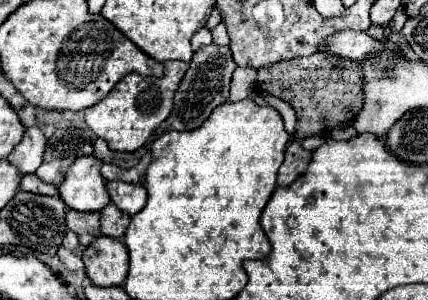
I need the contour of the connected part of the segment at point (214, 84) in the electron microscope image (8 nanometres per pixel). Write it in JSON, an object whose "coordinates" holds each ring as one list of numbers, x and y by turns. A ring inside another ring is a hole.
{"coordinates":[[216,43,202,45,194,53,190,67,188,67,188,71,186,71,186,75,184,75,184,79,182,79,182,83,174,95,172,115,160,125,158,133,168,131,168,129,192,131,192,129,200,127,210,117,210,113,228,99,228,87,230,87,230,77,232,77,234,69,236,69,236,63,232,59,230,47,216,45]]}

